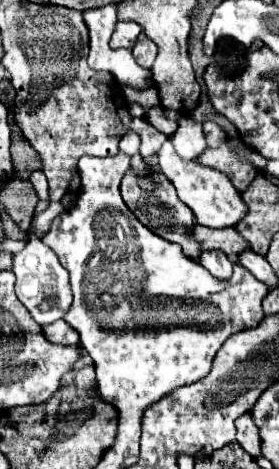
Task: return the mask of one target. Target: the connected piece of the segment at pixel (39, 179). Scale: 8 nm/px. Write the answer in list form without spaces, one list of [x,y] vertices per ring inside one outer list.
[[[33,171],[31,177],[29,177],[29,181],[33,183],[33,187],[35,187],[39,199],[47,199],[47,189],[49,189],[49,187],[47,187],[45,173],[43,173],[43,171]]]

